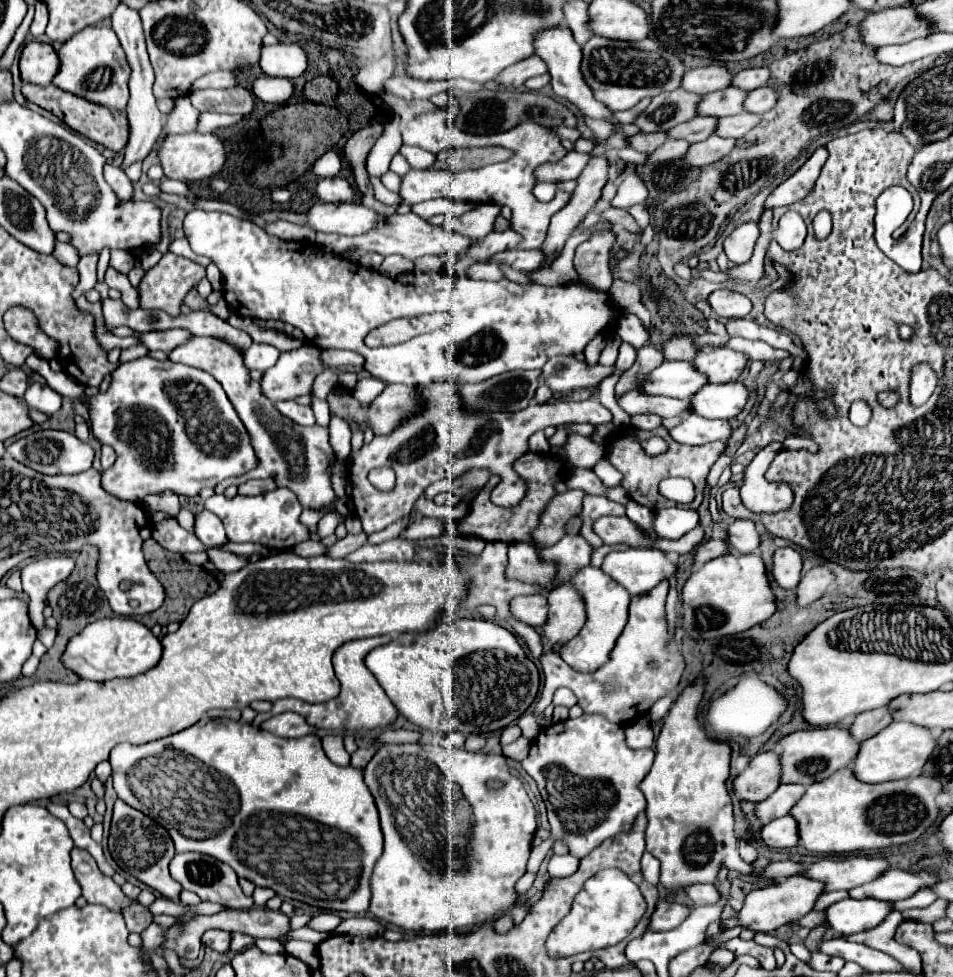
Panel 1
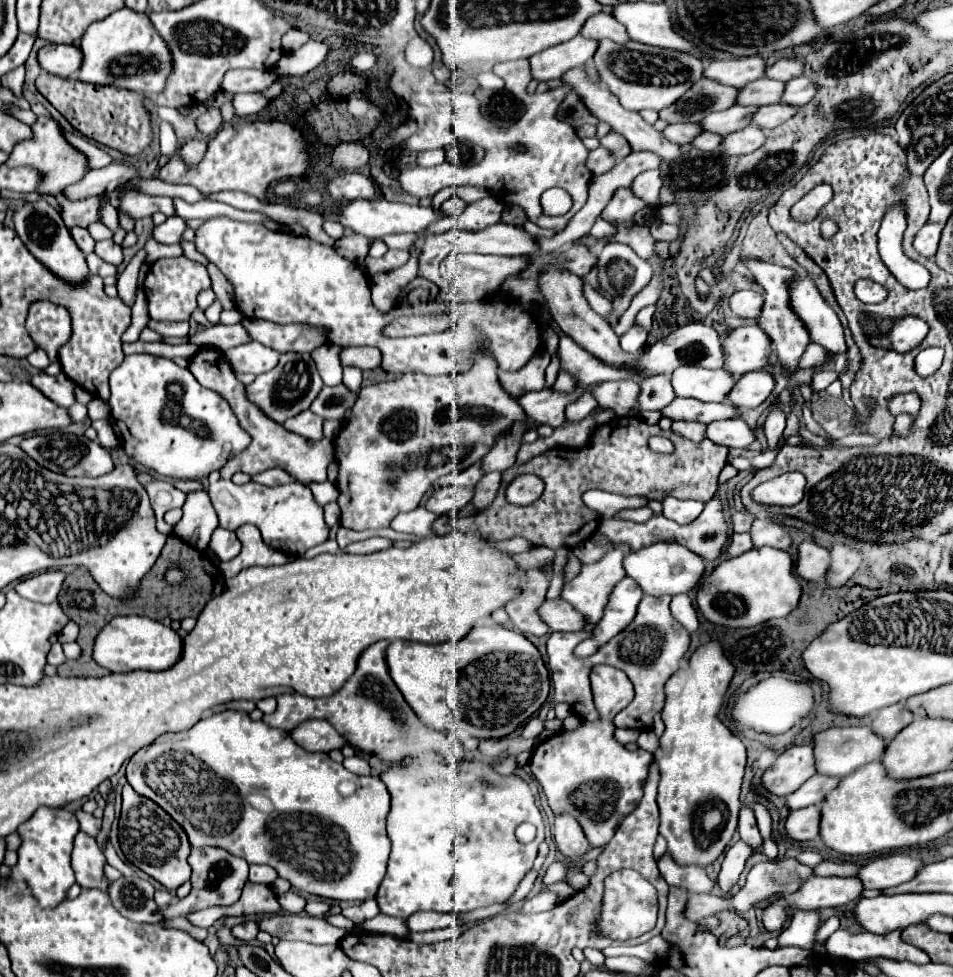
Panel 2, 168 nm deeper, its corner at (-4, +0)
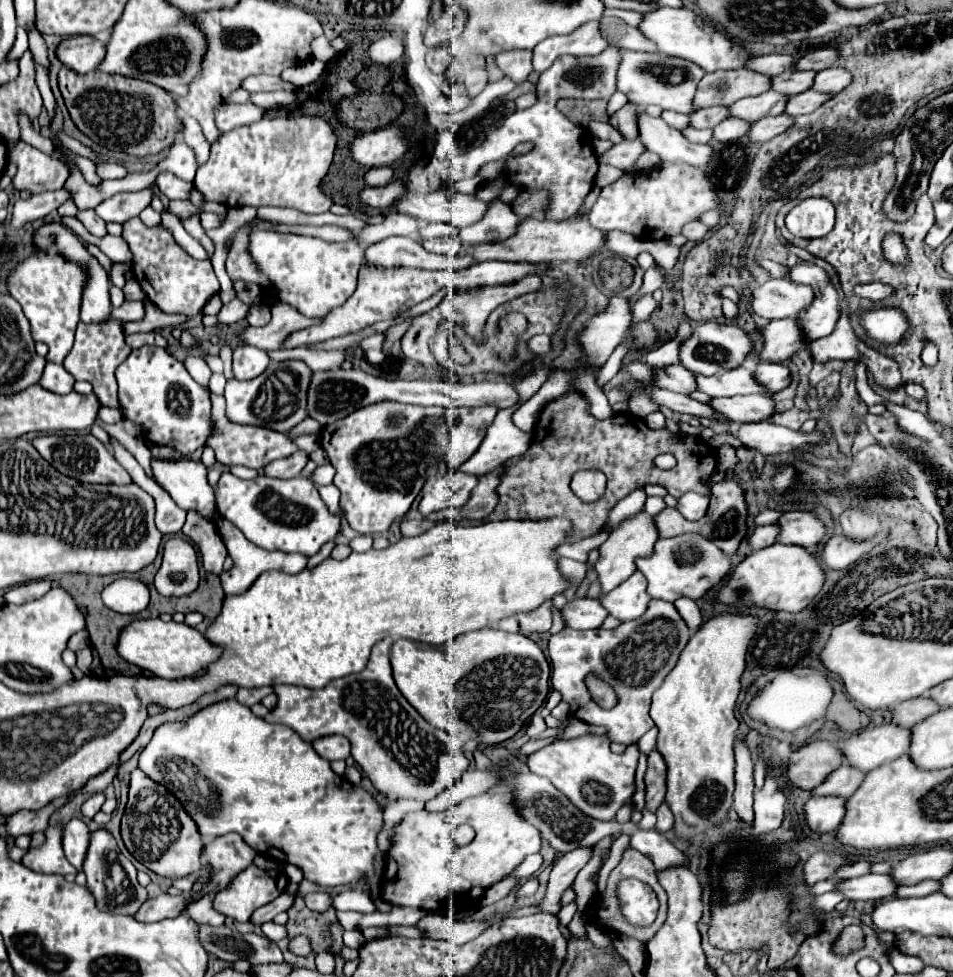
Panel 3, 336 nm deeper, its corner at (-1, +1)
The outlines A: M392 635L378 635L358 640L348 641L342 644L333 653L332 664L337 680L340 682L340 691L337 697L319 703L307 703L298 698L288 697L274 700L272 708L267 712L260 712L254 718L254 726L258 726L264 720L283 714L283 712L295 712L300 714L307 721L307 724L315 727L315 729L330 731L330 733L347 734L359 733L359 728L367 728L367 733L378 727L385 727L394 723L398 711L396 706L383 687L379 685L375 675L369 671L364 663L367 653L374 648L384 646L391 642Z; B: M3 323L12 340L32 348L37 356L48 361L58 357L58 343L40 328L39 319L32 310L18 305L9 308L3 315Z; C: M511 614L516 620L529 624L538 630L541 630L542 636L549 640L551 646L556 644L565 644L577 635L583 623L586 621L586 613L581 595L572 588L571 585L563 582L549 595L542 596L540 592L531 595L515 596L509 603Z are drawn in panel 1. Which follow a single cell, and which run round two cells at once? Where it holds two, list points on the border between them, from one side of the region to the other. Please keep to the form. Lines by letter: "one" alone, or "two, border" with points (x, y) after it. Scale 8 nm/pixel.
A: one
B: one
C: two, border (547, 597), (546, 619), (541, 629)

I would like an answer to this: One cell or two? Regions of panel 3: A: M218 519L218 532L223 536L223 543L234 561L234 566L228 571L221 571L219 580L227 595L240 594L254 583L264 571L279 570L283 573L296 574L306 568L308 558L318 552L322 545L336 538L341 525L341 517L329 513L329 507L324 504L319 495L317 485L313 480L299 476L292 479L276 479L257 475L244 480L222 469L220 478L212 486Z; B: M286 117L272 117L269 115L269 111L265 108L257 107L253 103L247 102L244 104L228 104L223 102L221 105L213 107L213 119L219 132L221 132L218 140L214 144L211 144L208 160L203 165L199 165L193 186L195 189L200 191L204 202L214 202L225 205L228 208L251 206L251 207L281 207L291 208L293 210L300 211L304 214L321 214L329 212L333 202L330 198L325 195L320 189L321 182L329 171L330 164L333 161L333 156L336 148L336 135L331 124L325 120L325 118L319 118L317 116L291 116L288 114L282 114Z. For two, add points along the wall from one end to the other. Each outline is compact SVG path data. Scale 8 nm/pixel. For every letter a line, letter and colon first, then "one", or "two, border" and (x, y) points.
A: two, border (220, 519), (232, 522), (248, 539), (263, 548), (300, 552), (308, 557)
B: two, border (268, 115), (254, 122), (221, 132)

